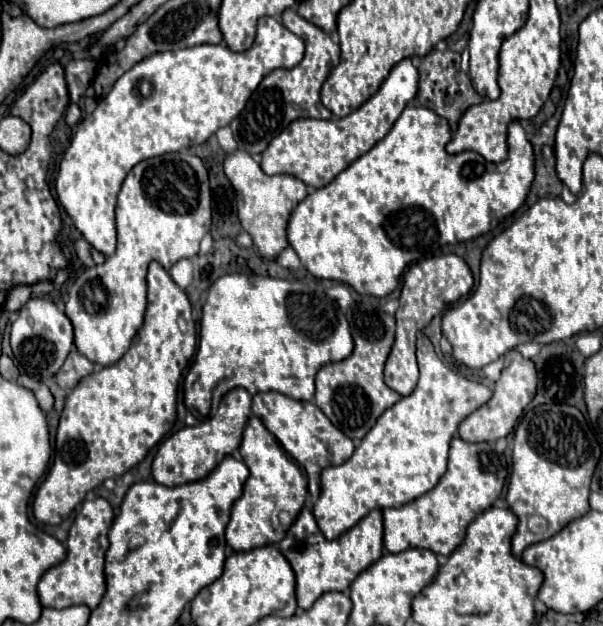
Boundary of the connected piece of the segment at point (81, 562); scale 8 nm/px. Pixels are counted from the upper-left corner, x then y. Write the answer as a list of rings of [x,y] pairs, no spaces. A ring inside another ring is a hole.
[[[98,497],[92,501],[84,501],[74,525],[68,533],[68,557],[66,561],[50,567],[40,583],[38,583],[38,597],[42,607],[54,607],[54,609],[64,609],[70,605],[88,605],[94,609],[100,603],[100,597],[104,597],[104,557],[108,551],[108,529],[112,527],[112,517],[114,509],[112,505]]]

